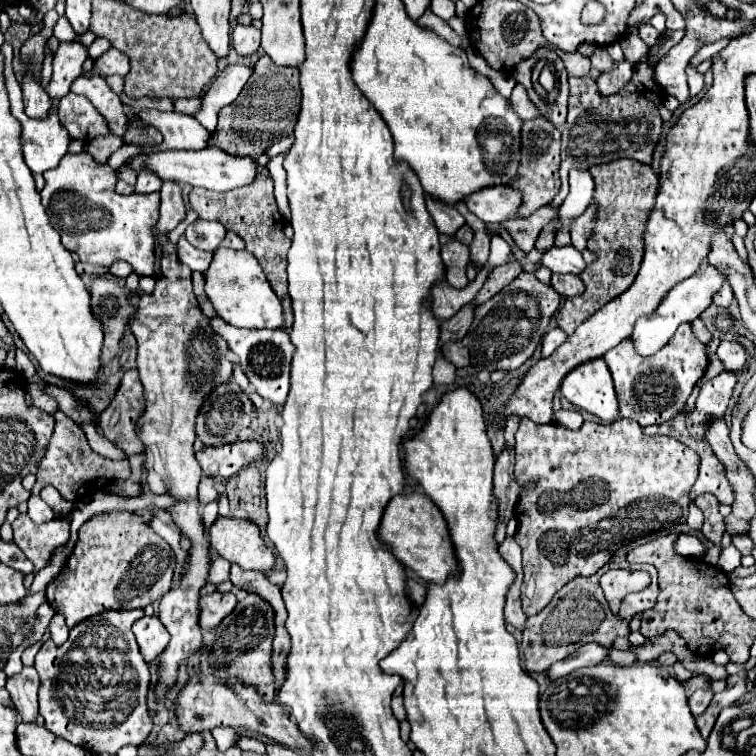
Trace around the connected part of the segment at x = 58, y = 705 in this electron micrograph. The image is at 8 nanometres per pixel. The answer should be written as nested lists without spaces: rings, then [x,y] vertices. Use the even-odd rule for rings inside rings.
[[[140,608],[104,610],[74,626],[66,644],[42,644],[34,668],[40,674],[40,714],[50,732],[92,754],[116,754],[122,746],[140,746],[146,740],[152,730],[146,710],[150,670],[132,634],[132,622],[142,616]]]

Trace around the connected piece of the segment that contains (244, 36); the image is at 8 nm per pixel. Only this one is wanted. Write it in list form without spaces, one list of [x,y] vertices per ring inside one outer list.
[[[238,24],[232,30],[232,48],[238,54],[254,54],[260,48],[260,30],[254,26]]]

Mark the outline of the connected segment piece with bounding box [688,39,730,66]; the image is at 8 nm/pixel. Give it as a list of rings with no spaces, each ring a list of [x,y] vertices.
[[[722,39],[713,44],[704,46],[699,50],[696,56],[694,56],[692,60],[690,60],[690,64],[688,64],[688,66],[698,66],[700,62],[711,58],[712,56],[714,56],[714,54],[717,54],[728,44],[728,42],[730,42],[730,39]]]

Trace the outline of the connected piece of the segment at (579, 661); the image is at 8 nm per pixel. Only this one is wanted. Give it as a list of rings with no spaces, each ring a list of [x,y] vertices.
[[[588,644],[584,648],[578,648],[574,654],[570,654],[568,658],[552,664],[546,672],[548,680],[558,680],[562,676],[568,676],[570,672],[582,668],[582,666],[592,666],[592,664],[600,664],[606,658],[606,648],[596,646],[596,644]]]

